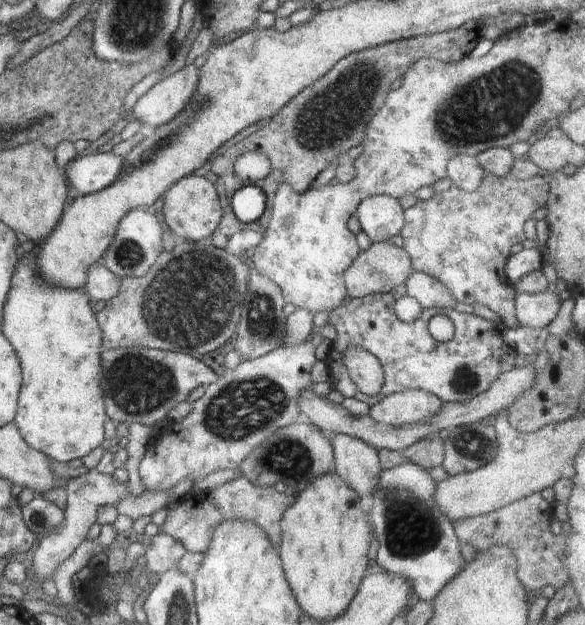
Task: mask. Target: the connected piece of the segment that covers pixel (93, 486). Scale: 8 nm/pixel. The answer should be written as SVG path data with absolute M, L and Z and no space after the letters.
M96 468L89 469L77 477L69 478L63 486L66 493L66 503L64 509L65 523L61 528L46 532L37 541L39 547L33 553L32 573L41 583L44 579L53 577L55 569L73 555L73 551L85 541L89 535L91 525L97 521L97 511L99 506L113 505L121 501L123 497L132 495L131 489L127 483L119 483L113 479L112 475L103 475Z

